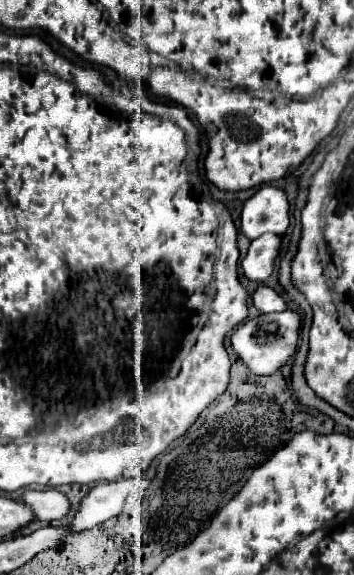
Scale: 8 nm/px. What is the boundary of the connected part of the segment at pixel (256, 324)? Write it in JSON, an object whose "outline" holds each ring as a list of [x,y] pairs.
{"outline":[[[292,311],[256,315],[242,321],[234,329],[230,337],[230,345],[232,345],[232,351],[238,355],[238,359],[254,375],[272,375],[288,361],[290,355],[294,355],[294,349],[298,343],[298,327],[300,327],[300,317]]]}

